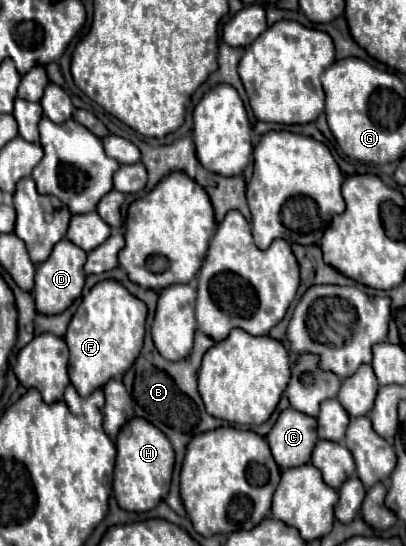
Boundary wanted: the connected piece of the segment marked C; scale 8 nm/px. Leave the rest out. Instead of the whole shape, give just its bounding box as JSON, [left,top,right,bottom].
[266,407,318,469]

